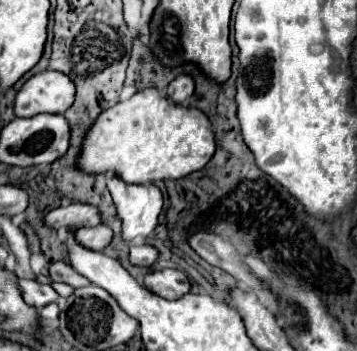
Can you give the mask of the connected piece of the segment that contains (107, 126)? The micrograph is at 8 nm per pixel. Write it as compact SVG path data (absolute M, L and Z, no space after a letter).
M146 88L94 120L84 136L76 164L80 172L92 176L118 174L128 184L152 184L196 172L212 158L214 150L214 132L200 110L176 106L156 88Z

